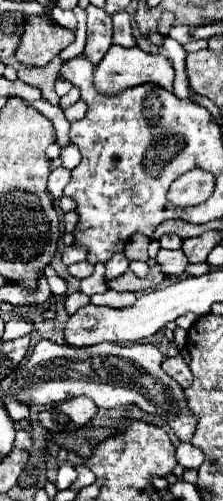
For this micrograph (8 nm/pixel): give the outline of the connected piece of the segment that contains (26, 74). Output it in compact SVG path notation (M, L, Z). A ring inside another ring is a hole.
M55 57L45 67L21 67L17 71L17 75L19 75L19 81L23 81L27 85L33 85L33 87L39 87L43 91L43 99L49 101L51 105L59 107L59 95L55 93L53 85L55 85L55 79L57 79L57 73L59 73L61 65L63 63L59 61L59 57Z

